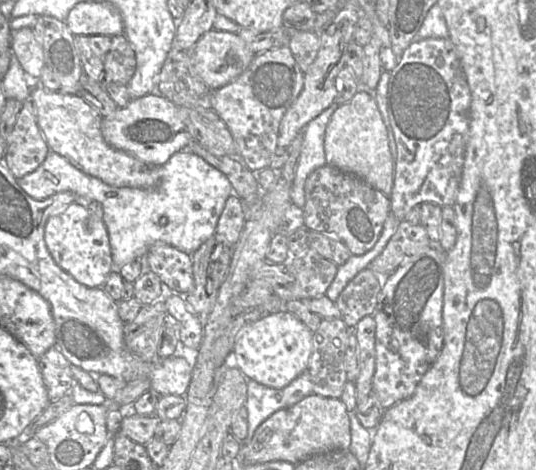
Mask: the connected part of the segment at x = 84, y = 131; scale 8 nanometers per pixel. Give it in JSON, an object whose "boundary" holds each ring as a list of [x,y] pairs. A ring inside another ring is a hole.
{"boundary":[[[43,86],[31,90],[37,124],[50,150],[66,158],[83,173],[113,187],[154,188],[159,183],[159,167],[146,164],[133,155],[110,146],[101,132],[102,117],[82,97],[49,91]]]}

